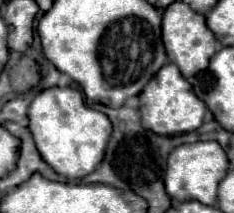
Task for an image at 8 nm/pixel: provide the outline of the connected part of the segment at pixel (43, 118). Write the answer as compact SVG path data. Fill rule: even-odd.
M47 88L29 106L29 130L43 160L65 178L85 178L103 160L111 122L103 112L85 106L79 90Z

